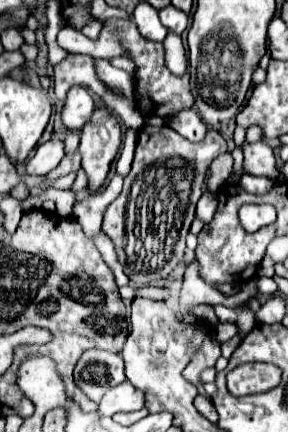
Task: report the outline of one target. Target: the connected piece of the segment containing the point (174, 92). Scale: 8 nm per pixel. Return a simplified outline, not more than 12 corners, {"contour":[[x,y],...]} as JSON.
{"contour":[[107,19],[97,39],[65,25],[69,53],[131,59],[139,111],[161,119],[195,105],[189,73],[171,75],[163,43],[131,19]]}

